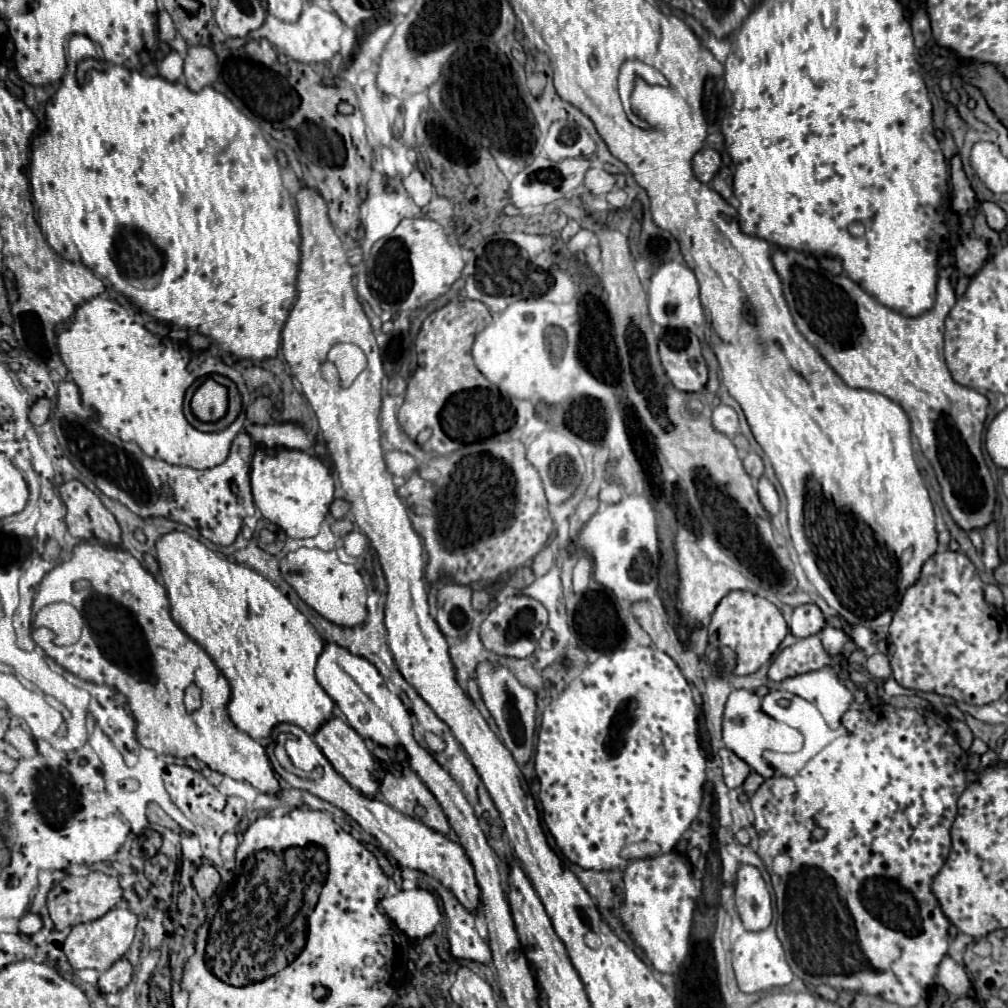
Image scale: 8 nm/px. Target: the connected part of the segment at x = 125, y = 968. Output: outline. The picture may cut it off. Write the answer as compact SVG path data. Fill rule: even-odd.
M119 959L117 963L113 963L97 981L97 989L107 995L107 993L117 993L121 991L123 987L129 985L131 981L131 973L133 973L133 967L127 959Z

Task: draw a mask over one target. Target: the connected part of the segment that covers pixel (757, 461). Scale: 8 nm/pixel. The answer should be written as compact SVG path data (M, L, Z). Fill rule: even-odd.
M747 453L745 459L743 459L743 465L745 465L745 471L753 477L753 479L759 479L763 475L763 461L757 453Z

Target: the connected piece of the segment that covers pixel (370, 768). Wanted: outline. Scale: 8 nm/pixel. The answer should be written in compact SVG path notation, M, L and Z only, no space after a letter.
M333 715L329 721L325 721L313 735L315 743L319 745L319 749L325 753L325 757L331 761L331 765L355 787L359 789L363 795L367 797L375 797L375 793L379 791L379 779L383 775L381 765L375 761L373 753L367 749L365 741L339 717Z

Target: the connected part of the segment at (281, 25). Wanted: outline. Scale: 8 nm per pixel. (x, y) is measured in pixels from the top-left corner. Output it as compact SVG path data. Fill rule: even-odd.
M307 3L301 17L295 23L285 23L273 15L269 15L259 27L257 35L269 39L277 49L281 49L289 59L299 61L299 63L325 63L329 61L335 53L339 53L339 37L343 33L345 25L343 21L333 13L317 7L315 3Z

